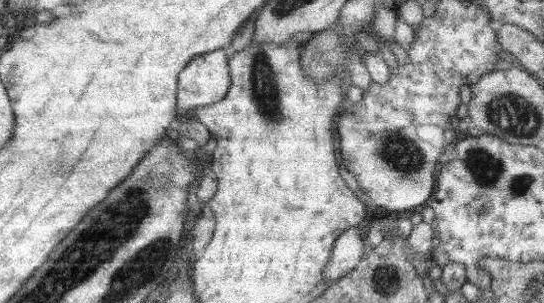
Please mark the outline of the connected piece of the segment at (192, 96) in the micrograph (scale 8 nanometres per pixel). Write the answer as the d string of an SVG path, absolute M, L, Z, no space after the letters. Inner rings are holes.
M216 50L194 57L184 70L179 73L176 95L176 112L178 122L192 117L195 108L208 107L212 103L224 99L231 87L228 50Z

